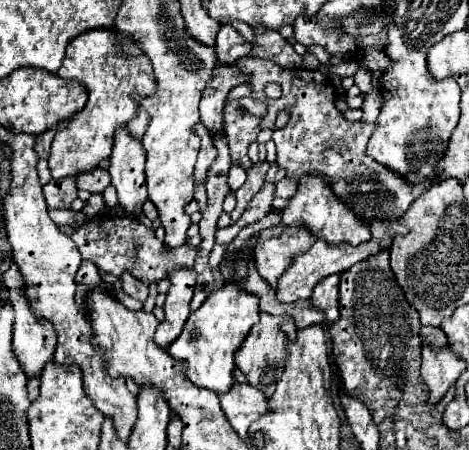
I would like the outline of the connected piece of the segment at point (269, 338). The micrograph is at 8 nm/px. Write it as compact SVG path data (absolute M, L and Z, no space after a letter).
M261 311L261 321L255 325L255 329L251 329L247 341L241 345L237 357L235 357L235 363L237 367L247 375L247 381L249 385L257 387L259 391L263 391L267 397L271 397L271 393L275 391L275 385L279 381L279 377L283 375L285 371L285 361L287 361L287 335L283 333L281 329L281 323L291 319L291 315L281 315L281 317L275 317L275 315L269 315L265 311Z

